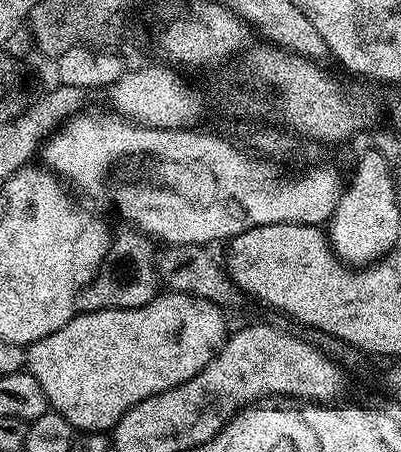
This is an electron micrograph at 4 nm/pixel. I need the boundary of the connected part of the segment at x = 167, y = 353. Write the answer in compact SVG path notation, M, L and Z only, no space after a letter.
M172 291L170 293L160 293L156 295L153 301L133 309L105 309L104 311L76 313L69 322L61 325L61 329L57 329L57 333L49 333L49 337L41 337L41 341L32 343L26 348L25 367L33 377L37 377L37 381L41 381L41 389L45 389L48 404L58 415L63 415L68 419L72 427L83 433L107 433L114 429L117 421L121 421L121 417L133 405L153 397L157 393L165 393L169 389L189 381L197 373L201 373L201 369L205 369L205 365L209 365L212 357L223 348L223 342L227 339L228 334L229 328L224 319L224 308L205 301L201 297L183 295L179 291Z

